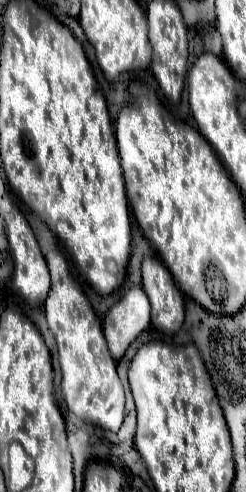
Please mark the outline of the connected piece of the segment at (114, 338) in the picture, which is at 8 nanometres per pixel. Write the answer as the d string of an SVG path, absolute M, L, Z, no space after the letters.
M142 286L130 288L104 318L104 336L114 360L120 360L126 348L150 324L150 302Z

